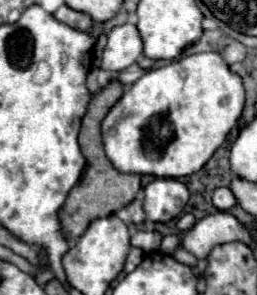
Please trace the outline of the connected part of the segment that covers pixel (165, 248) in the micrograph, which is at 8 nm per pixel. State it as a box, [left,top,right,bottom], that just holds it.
[160,234,181,255]

